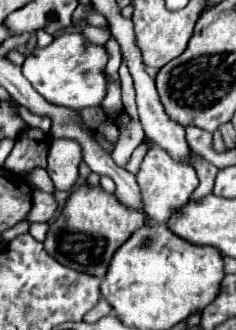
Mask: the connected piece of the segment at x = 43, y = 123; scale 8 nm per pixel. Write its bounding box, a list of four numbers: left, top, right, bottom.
[18,106,50,132]

